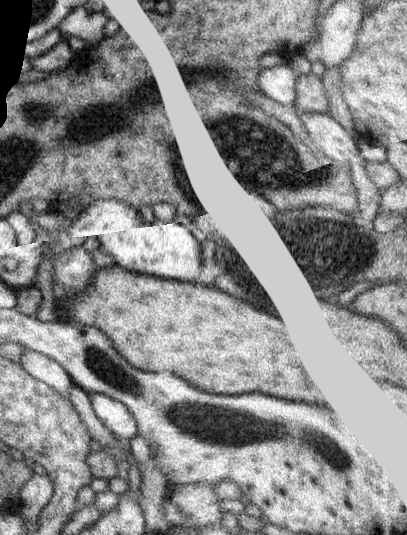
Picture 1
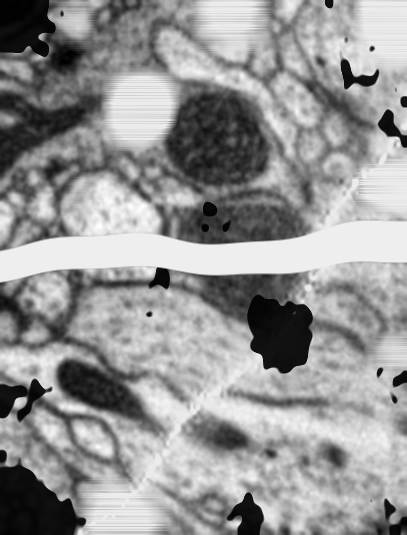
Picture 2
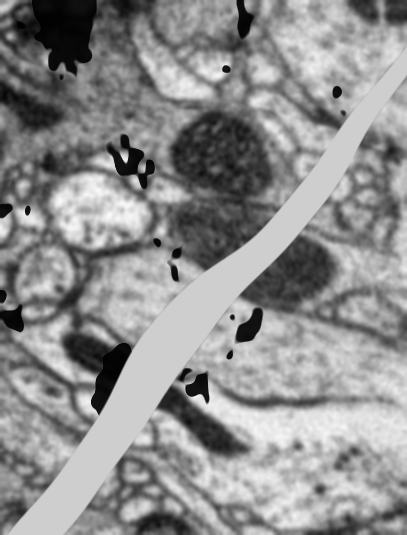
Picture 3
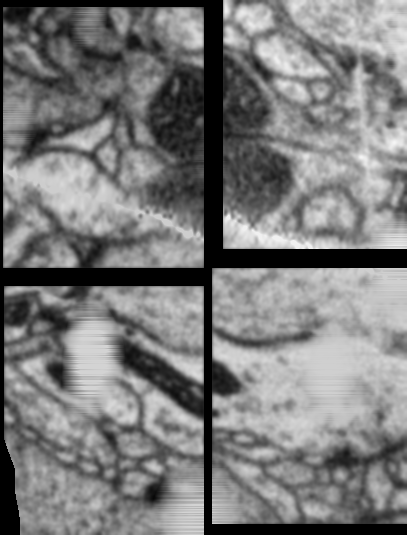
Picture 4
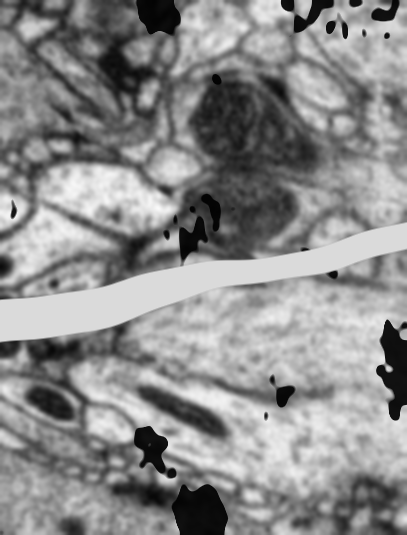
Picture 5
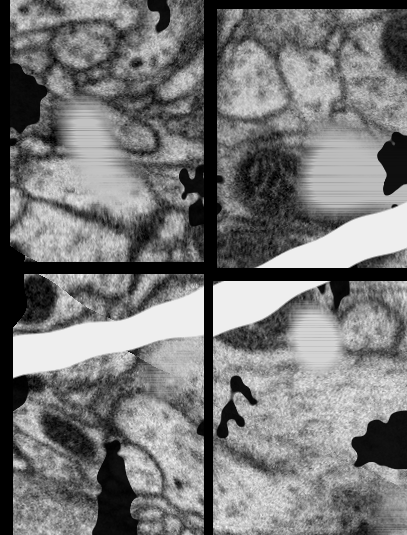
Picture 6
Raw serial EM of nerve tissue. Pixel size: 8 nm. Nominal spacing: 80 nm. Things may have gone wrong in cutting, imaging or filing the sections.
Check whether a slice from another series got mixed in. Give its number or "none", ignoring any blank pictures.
none

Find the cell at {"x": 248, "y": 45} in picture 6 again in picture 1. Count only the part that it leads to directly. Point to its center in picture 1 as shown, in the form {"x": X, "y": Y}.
{"x": 279, "y": 83}

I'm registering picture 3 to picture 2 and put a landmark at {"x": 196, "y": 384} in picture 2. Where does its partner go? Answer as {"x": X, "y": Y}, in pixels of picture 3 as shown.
{"x": 235, "y": 377}

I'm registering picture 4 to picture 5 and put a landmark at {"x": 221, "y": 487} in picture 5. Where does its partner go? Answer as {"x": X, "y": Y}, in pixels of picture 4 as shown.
{"x": 216, "y": 436}

